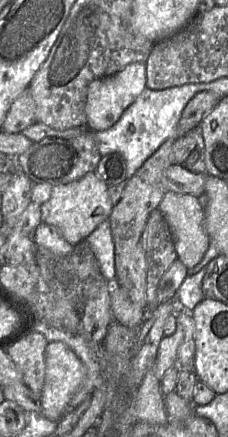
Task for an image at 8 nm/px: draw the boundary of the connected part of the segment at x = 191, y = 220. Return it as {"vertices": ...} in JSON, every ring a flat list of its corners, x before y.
{"vertices":[[166,191,158,209,172,232,177,259,187,269,192,269,202,260,210,245,199,197]]}

